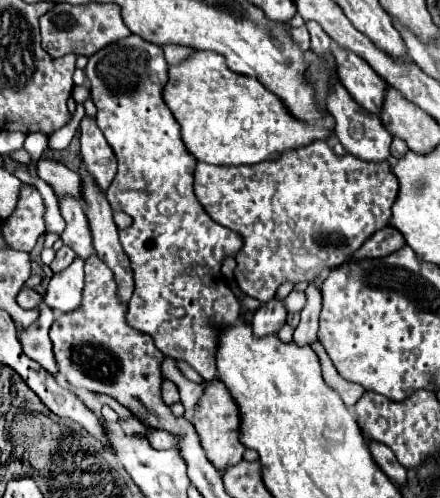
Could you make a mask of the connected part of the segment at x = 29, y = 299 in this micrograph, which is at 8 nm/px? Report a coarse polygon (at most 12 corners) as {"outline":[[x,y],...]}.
{"outline":[[22,287],[16,303],[22,309],[34,309],[42,303],[36,291]]}

